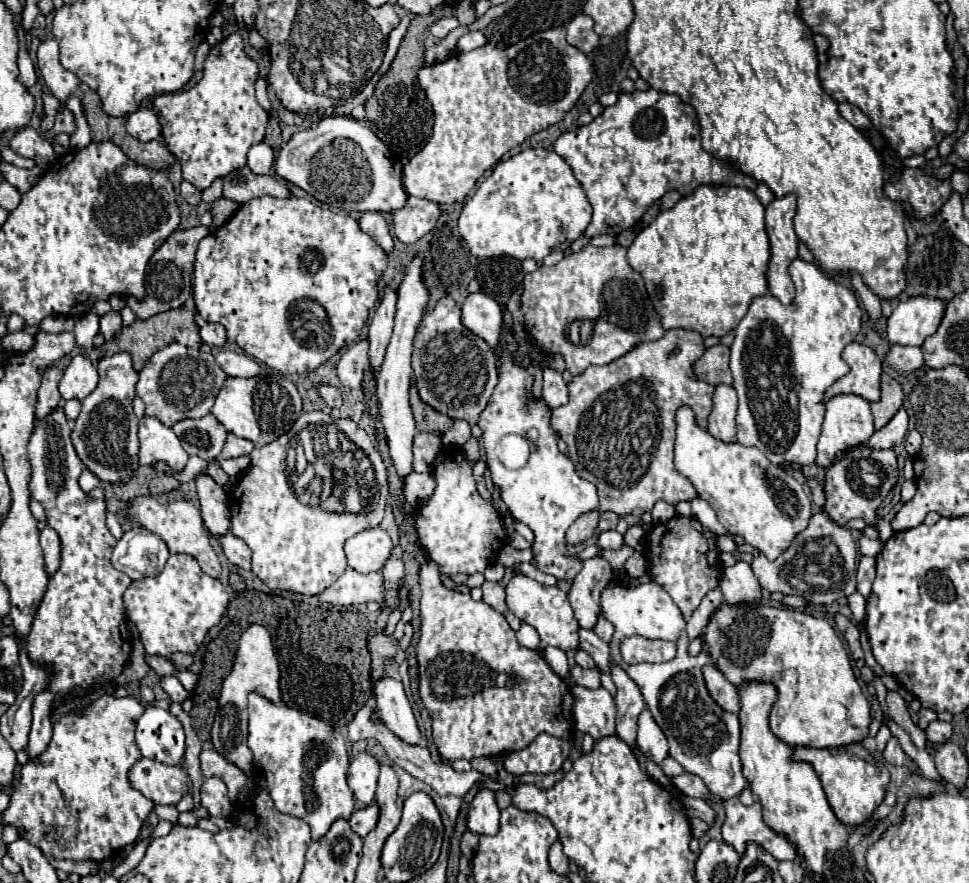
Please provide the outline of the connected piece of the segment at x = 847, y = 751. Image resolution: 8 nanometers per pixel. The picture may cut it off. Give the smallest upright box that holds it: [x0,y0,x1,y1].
[794,744,890,826]

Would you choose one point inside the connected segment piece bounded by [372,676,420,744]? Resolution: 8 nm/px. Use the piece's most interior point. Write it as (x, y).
(390, 702)

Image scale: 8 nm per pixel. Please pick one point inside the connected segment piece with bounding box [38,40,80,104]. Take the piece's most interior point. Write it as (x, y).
(62, 83)

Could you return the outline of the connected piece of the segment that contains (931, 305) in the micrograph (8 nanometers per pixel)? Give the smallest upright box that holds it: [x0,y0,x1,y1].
[886,296,946,346]

